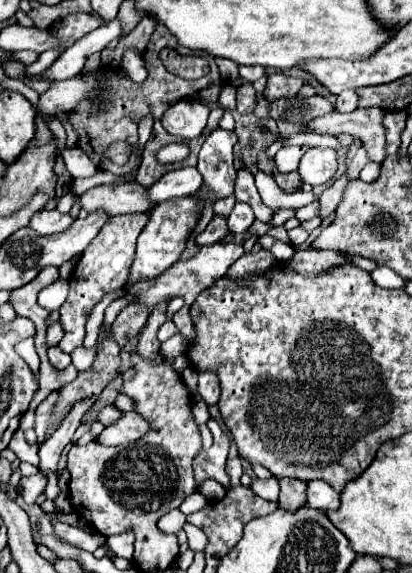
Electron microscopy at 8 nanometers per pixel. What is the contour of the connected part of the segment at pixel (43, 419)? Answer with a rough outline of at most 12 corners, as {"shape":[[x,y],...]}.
{"shape":[[51,391],[35,409],[37,443],[45,441],[51,425],[51,409],[59,399],[59,391]]}

